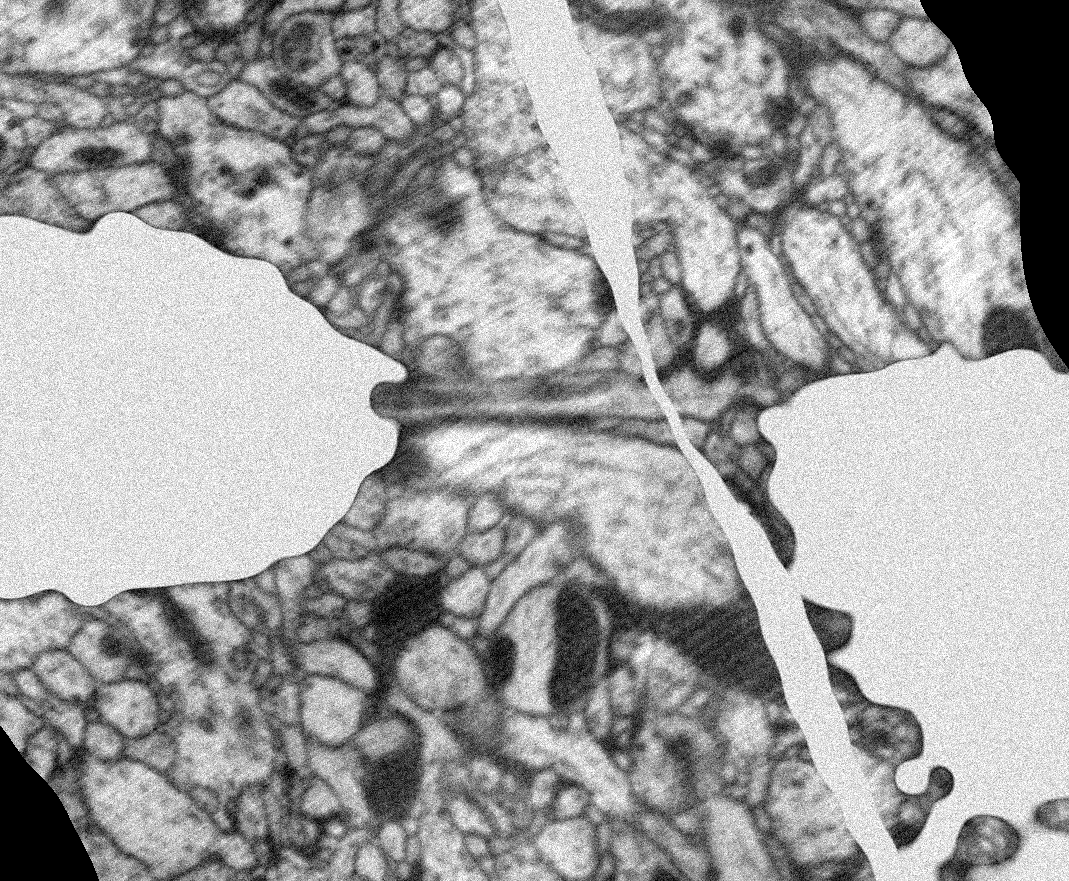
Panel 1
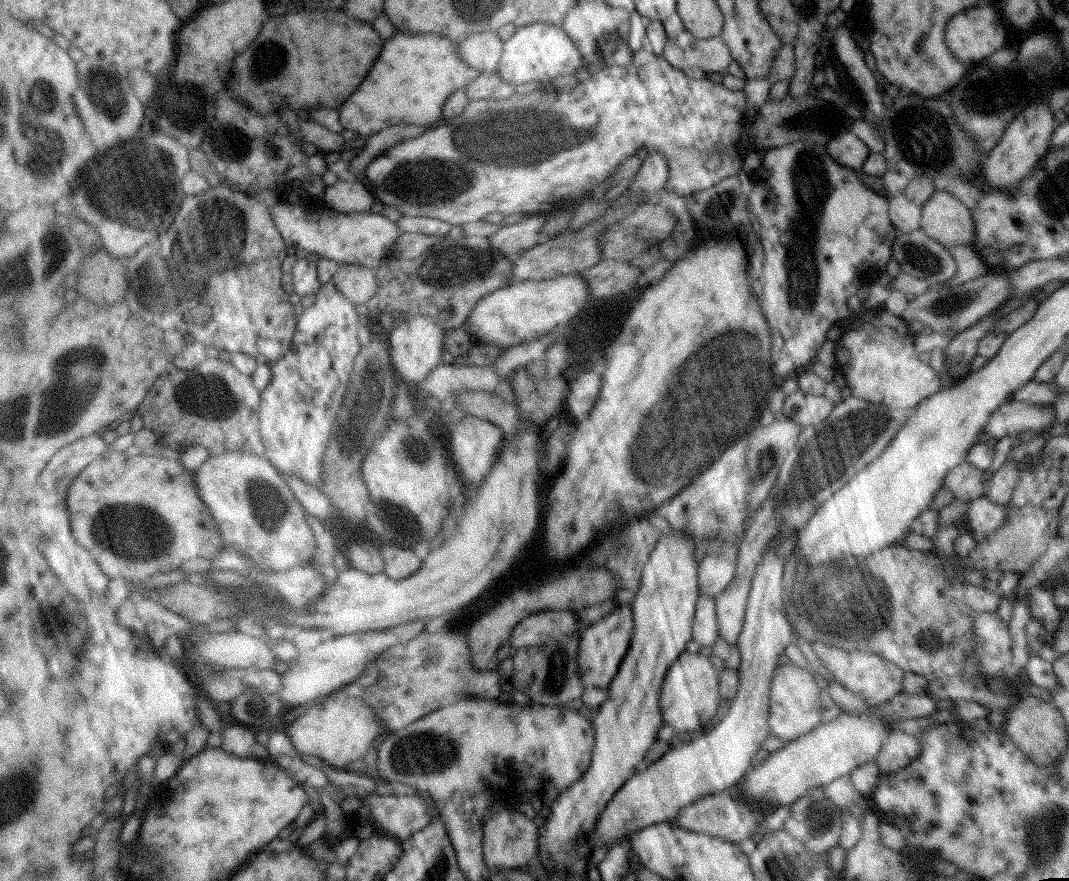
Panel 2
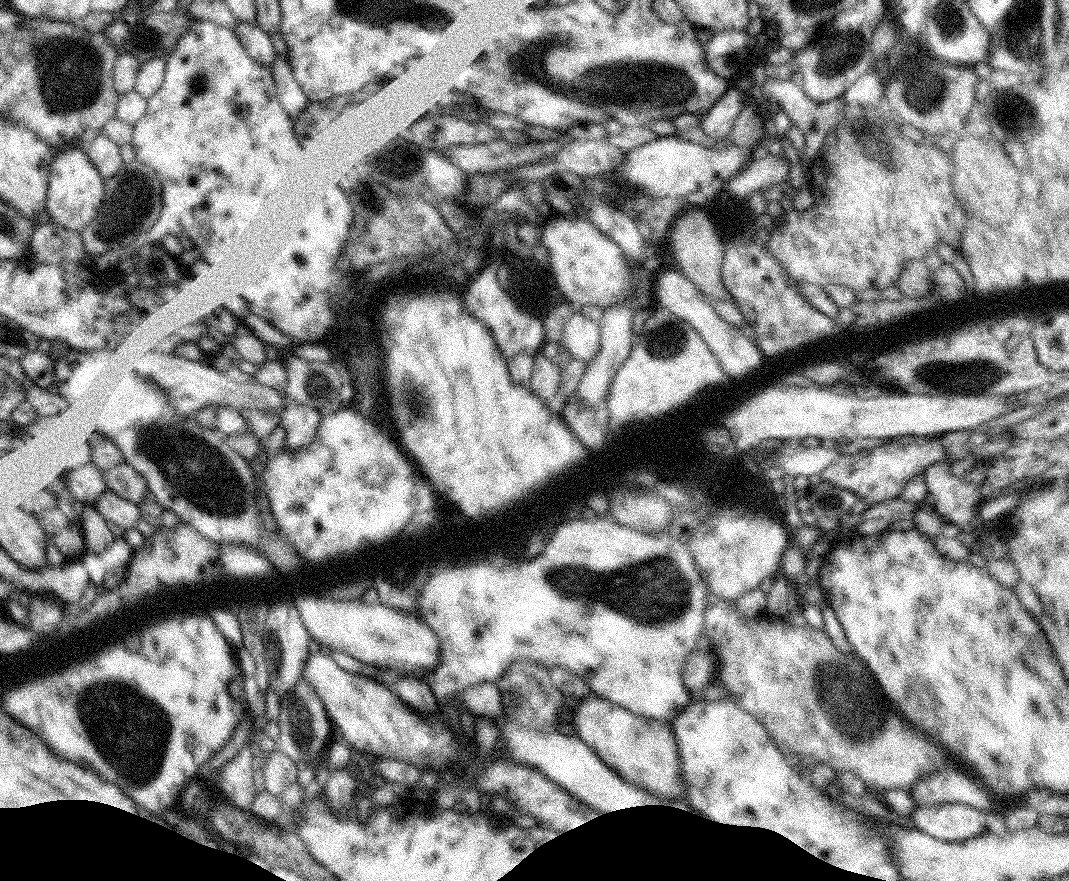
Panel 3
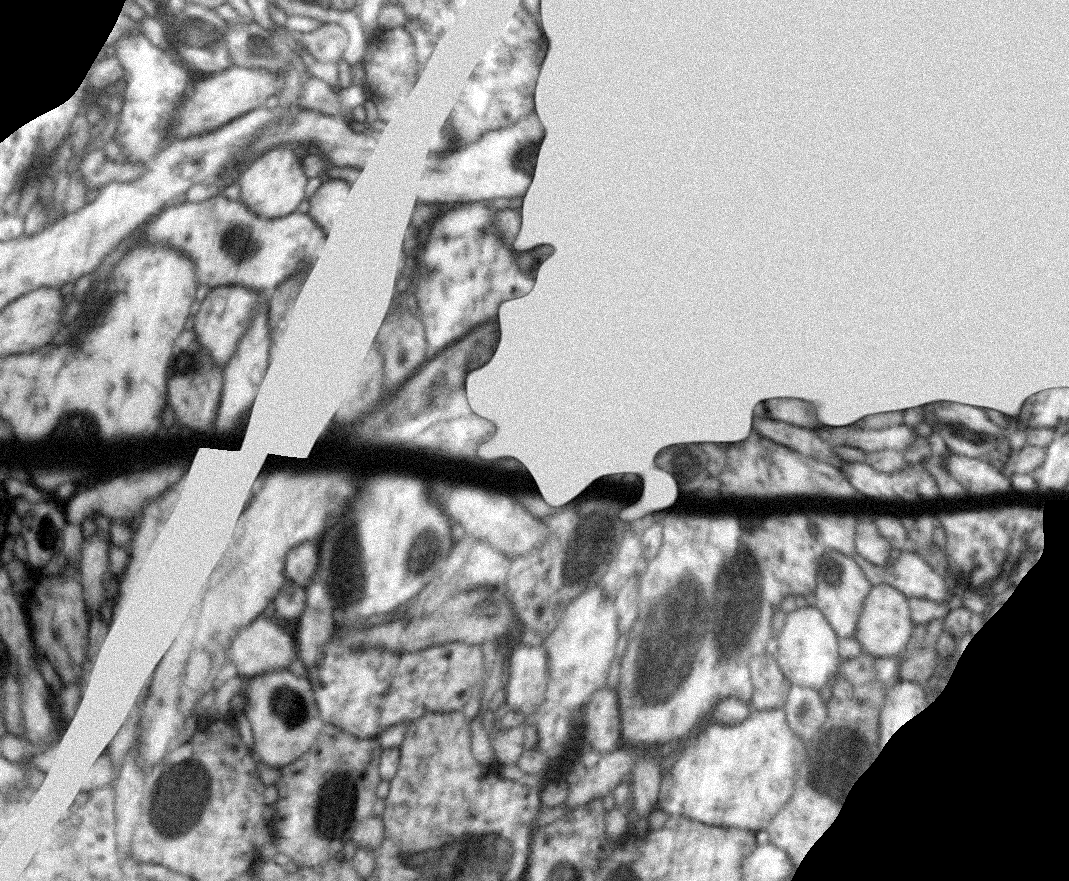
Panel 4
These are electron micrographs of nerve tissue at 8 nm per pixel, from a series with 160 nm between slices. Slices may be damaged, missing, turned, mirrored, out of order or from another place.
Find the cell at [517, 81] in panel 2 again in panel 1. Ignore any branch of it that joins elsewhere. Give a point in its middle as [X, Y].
[130, 707]

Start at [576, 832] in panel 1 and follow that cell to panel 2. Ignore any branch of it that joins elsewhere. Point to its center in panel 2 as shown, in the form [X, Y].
[261, 512]

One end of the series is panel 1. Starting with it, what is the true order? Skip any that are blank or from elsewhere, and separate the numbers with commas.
1, 3, 4, 2

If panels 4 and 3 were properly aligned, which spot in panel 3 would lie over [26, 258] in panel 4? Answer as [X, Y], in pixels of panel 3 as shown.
[559, 772]

